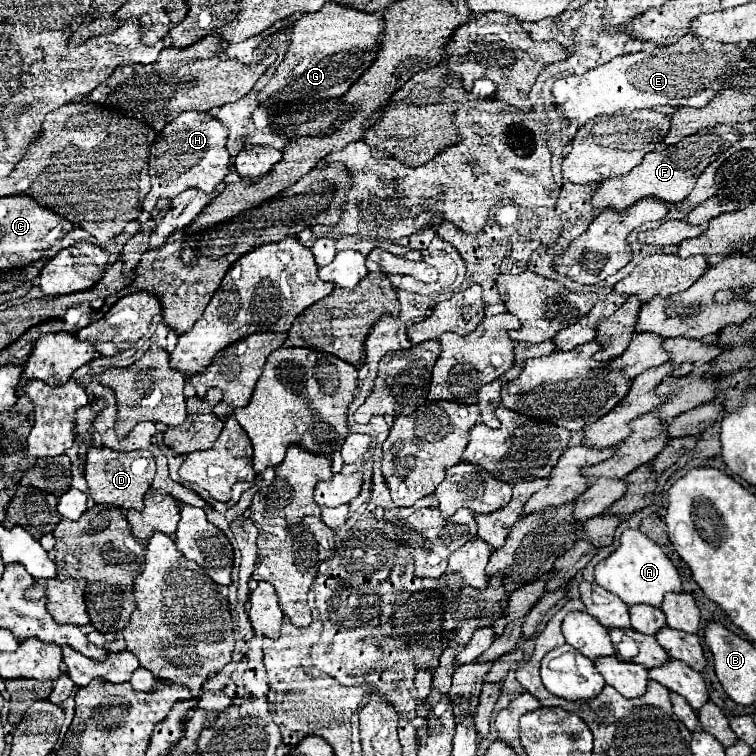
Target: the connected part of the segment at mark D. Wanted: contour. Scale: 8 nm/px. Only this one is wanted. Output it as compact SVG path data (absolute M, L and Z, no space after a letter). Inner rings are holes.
M92 445L86 455L86 483L88 483L88 493L94 499L94 503L108 503L116 505L122 509L144 509L142 497L148 491L152 479L154 479L154 457L150 451L116 451L108 449L104 445Z

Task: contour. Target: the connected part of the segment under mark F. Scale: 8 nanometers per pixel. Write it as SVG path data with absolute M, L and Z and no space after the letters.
M716 125L716 127L704 129L692 137L684 137L676 145L666 145L664 149L660 147L660 149L648 153L644 157L644 161L640 165L636 165L630 173L602 181L590 197L590 205L594 209L620 209L622 211L628 205L634 205L636 201L640 201L644 197L656 197L660 201L678 203L692 191L696 179L706 169L706 165L710 165L716 159L716 153L718 153L716 149L730 147L738 139L742 139L742 137L740 137L738 129L734 129L732 125Z

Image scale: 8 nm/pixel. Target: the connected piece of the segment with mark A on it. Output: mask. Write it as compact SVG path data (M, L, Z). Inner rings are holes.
M624 529L618 547L594 567L594 581L610 593L618 595L628 605L648 603L660 607L668 591L682 591L680 575L674 563L660 549L660 545L650 541L640 529Z

